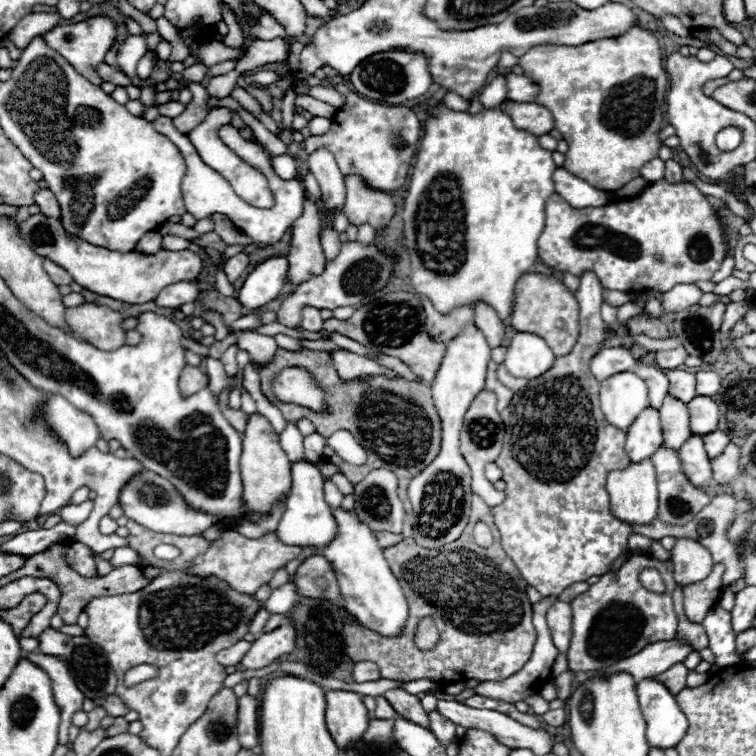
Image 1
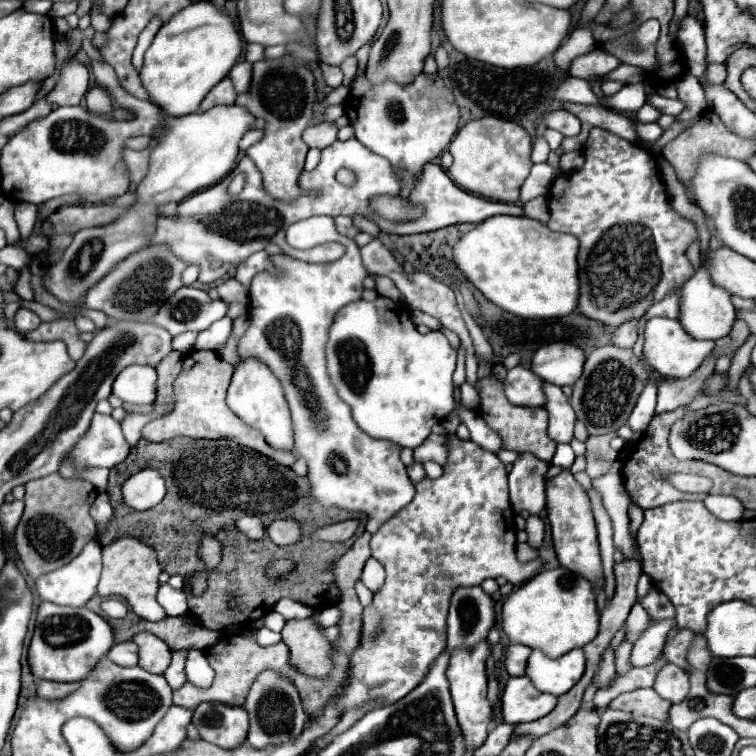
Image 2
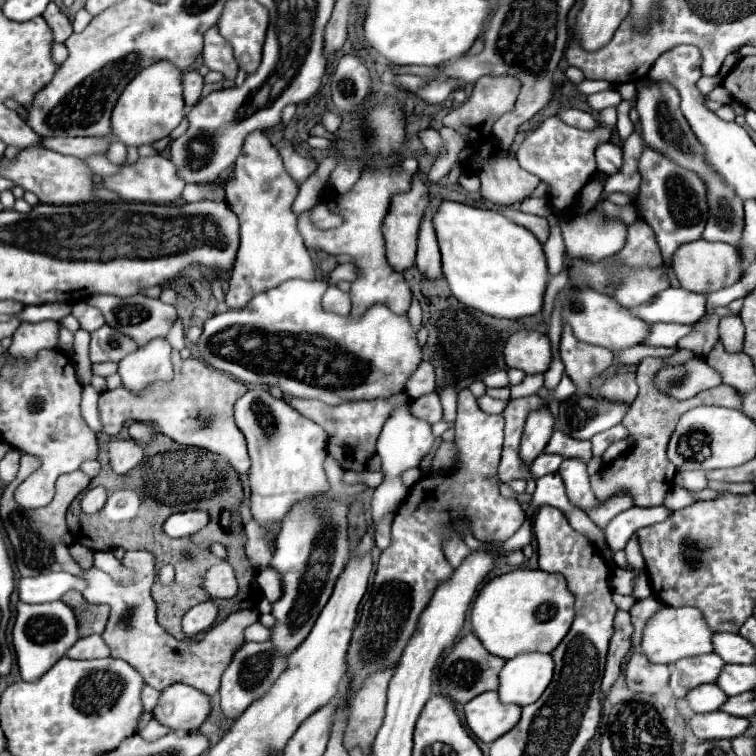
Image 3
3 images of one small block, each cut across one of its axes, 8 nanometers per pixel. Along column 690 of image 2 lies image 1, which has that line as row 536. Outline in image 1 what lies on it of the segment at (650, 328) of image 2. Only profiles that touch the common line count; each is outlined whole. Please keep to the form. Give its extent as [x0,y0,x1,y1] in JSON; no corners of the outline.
[324,508,410,638]

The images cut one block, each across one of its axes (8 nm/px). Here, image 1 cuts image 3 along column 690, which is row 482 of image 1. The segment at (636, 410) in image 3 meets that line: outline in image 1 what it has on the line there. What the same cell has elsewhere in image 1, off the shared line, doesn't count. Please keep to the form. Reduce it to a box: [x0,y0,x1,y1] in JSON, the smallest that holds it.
[258,348,442,512]

